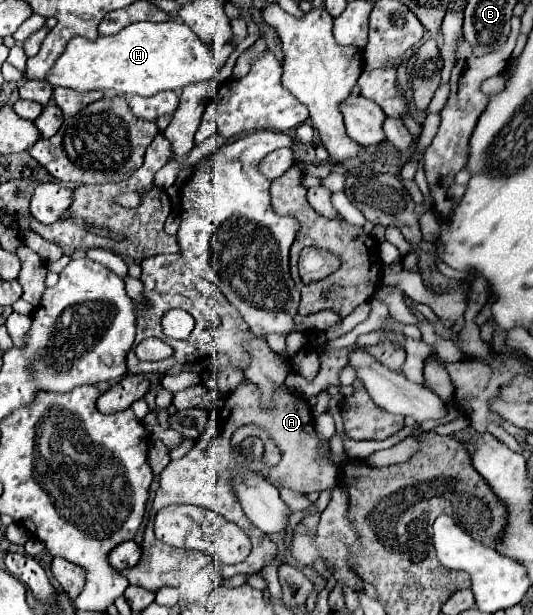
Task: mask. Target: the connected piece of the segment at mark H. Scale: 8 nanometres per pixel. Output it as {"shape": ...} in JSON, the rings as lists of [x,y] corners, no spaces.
{"shape":[[[173,20],[163,24],[135,22],[113,36],[99,36],[97,40],[71,38],[45,80],[51,86],[73,88],[77,92],[113,90],[119,94],[153,96],[163,90],[179,90],[191,82],[209,80],[231,52],[231,44],[221,52],[207,48],[185,24]]]}

